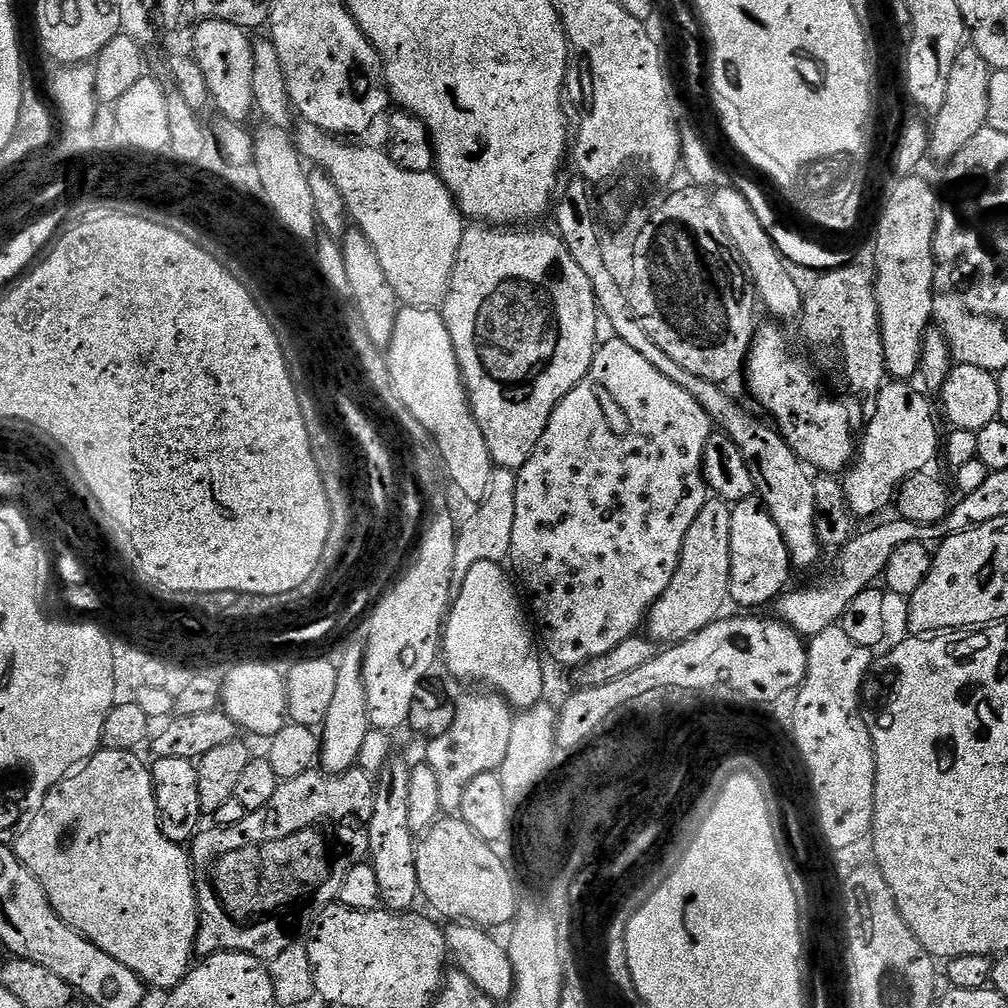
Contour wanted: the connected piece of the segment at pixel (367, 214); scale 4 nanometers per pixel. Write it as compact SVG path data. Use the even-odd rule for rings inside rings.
M305 120L295 125L294 139L301 157L308 162L313 160L312 164L323 169L341 191L351 223L366 234L370 246L374 246L374 254L378 254L378 262L382 270L386 270L386 278L390 278L390 286L394 286L401 305L425 310L443 305L450 291L458 246L462 246L466 217L442 178L435 171L402 170L383 147L367 148L360 144L364 142L345 142Z

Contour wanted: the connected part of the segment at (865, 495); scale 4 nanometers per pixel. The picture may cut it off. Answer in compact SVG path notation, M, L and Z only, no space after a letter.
M887 381L877 392L877 409L874 416L863 425L864 437L859 437L858 451L850 465L843 473L842 483L850 510L857 518L876 516L888 503L893 503L898 489L904 481L923 473L924 468L942 448L942 432L936 429L936 420L932 417L932 404L927 398L907 381Z

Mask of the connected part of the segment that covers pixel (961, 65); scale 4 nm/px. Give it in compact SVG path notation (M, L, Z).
M966 46L954 58L954 67L950 69L950 78L946 82L946 99L942 106L931 117L928 134L928 155L940 166L946 166L970 142L970 138L978 135L978 130L988 127L990 114L990 78L994 69L978 54L978 50Z

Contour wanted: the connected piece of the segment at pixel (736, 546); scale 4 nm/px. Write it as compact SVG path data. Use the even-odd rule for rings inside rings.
M755 494L733 503L730 518L730 590L728 591L731 603L741 604L744 607L741 609L744 610L760 610L763 604L770 603L772 599L773 603L789 587L788 579L792 574L794 567L782 531L778 530L777 523L771 518L760 496Z

